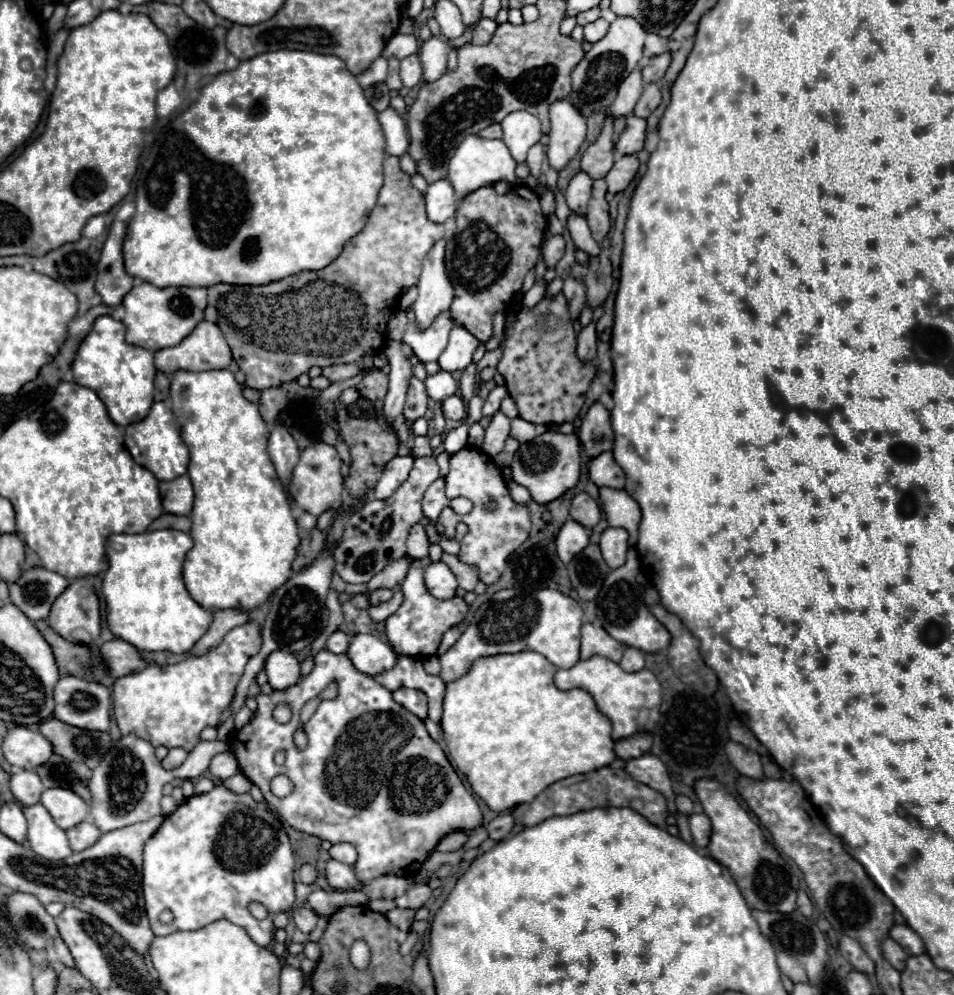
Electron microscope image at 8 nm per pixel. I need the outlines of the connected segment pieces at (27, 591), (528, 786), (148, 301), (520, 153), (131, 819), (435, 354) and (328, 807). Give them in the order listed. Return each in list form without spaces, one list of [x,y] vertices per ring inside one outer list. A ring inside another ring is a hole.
[[[44,567],[24,569],[18,581],[10,583],[10,601],[32,621],[46,619],[54,599],[68,587],[68,579]]]
[[[520,651],[480,657],[470,665],[466,675],[446,685],[442,713],[444,751],[466,775],[472,791],[492,811],[510,811],[520,803],[532,801],[538,793],[564,777],[596,771],[616,759],[610,721],[596,709],[594,699],[586,691],[560,691],[554,685],[554,673],[556,667],[544,655]]]
[[[138,283],[132,287],[122,301],[126,315],[126,343],[144,347],[148,351],[158,351],[164,347],[178,345],[190,331],[204,319],[206,309],[206,289],[204,287],[166,287],[158,289],[150,283]]]
[[[514,111],[504,117],[500,123],[504,131],[504,143],[512,151],[512,157],[522,163],[526,161],[528,149],[540,141],[542,131],[540,131],[540,121],[536,115],[528,111]]]
[[[136,735],[120,737],[118,741],[112,743],[112,751],[108,751],[108,755],[104,755],[104,759],[92,771],[92,789],[90,789],[92,821],[96,823],[96,827],[102,833],[106,833],[106,831],[120,829],[120,827],[126,827],[126,825],[132,825],[138,821],[146,821],[146,819],[158,815],[164,783],[170,783],[172,779],[178,779],[178,777],[192,777],[192,779],[202,777],[210,765],[210,759],[216,753],[226,751],[228,747],[230,747],[228,741],[200,741],[188,753],[188,761],[182,767],[168,771],[158,763],[152,743],[148,743],[146,739],[140,739]]]
[[[442,313],[436,317],[436,321],[426,329],[426,331],[406,331],[402,337],[402,343],[408,343],[410,347],[414,347],[416,357],[420,359],[420,363],[428,363],[428,361],[438,361],[440,353],[444,351],[446,343],[448,343],[448,333],[454,327],[450,313]]]
[[[322,649],[314,657],[314,669],[308,677],[304,677],[300,683],[284,691],[272,691],[270,695],[260,693],[256,701],[258,701],[258,711],[254,713],[252,721],[246,727],[236,731],[232,743],[232,751],[240,763],[242,773],[262,789],[270,809],[278,813],[294,829],[316,835],[330,843],[342,843],[342,841],[352,843],[358,851],[358,861],[354,863],[354,871],[360,881],[368,883],[388,873],[400,877],[412,877],[418,873],[420,865],[428,859],[428,855],[436,849],[442,837],[454,831],[472,831],[482,825],[482,811],[478,801],[462,785],[460,777],[446,759],[442,747],[428,735],[424,721],[418,719],[418,729],[416,729],[414,727],[416,717],[402,705],[398,705],[386,687],[382,687],[372,677],[354,669],[354,665],[346,655],[336,655]],[[330,681],[338,681],[336,699],[320,701],[312,719],[308,723],[302,723],[300,709],[310,699],[318,697],[320,691]],[[280,703],[286,703],[292,711],[292,719],[284,725],[276,723],[272,717],[274,707]],[[300,727],[304,727],[308,737],[308,745],[304,749],[298,749],[294,745],[294,731]],[[280,749],[286,751],[286,761],[282,765],[276,765],[274,753]],[[280,773],[288,775],[294,783],[294,791],[284,799],[274,797],[270,791],[270,781]],[[326,787],[328,789],[350,787],[350,791],[324,791]],[[362,807],[364,807],[364,825],[350,825],[354,817],[362,815]]]

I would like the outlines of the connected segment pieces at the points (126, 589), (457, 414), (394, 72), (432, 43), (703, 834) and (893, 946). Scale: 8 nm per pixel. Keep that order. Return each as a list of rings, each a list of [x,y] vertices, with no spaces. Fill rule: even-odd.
[[[160,529],[160,531],[144,531],[138,535],[110,535],[106,543],[106,553],[110,567],[104,575],[102,595],[106,599],[106,619],[110,631],[132,643],[142,651],[170,651],[170,653],[188,653],[194,643],[208,631],[212,623],[212,611],[198,605],[184,587],[182,579],[182,563],[186,553],[192,549],[192,537],[184,531],[176,529]]]
[[[452,395],[442,403],[442,413],[446,419],[452,419],[452,421],[466,419],[466,407],[458,395]]]
[[[390,57],[388,59],[388,77],[386,77],[386,85],[390,89],[400,89],[402,87],[402,81],[400,81],[400,75],[398,75],[398,65],[400,61],[396,57]]]
[[[430,37],[420,45],[420,61],[424,69],[424,83],[440,79],[440,75],[446,73],[446,59],[450,51],[450,41],[438,41],[438,37]]]
[[[692,813],[690,815],[690,831],[692,831],[692,839],[696,843],[696,847],[706,847],[710,843],[710,819],[706,813]]]
[[[886,937],[882,943],[882,951],[884,951],[884,957],[890,961],[892,967],[896,967],[898,971],[904,971],[904,963],[906,963],[908,955],[904,953],[904,949],[894,939]]]

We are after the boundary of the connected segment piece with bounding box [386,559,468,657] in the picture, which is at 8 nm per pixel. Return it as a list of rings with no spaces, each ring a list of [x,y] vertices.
[[[412,561],[412,567],[404,581],[400,583],[400,591],[404,593],[404,601],[398,607],[396,613],[392,613],[386,619],[386,637],[392,645],[392,649],[398,655],[408,655],[408,657],[432,657],[438,651],[442,635],[456,623],[464,619],[468,613],[468,605],[464,603],[462,597],[452,597],[448,601],[440,601],[432,595],[428,595],[428,589],[424,587],[424,569],[418,567],[420,561]]]

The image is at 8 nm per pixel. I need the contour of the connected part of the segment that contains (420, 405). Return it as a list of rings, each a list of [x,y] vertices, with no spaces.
[[[412,377],[408,385],[408,395],[406,395],[406,405],[404,405],[404,417],[408,421],[416,421],[418,417],[424,417],[428,409],[428,395],[424,381]]]

